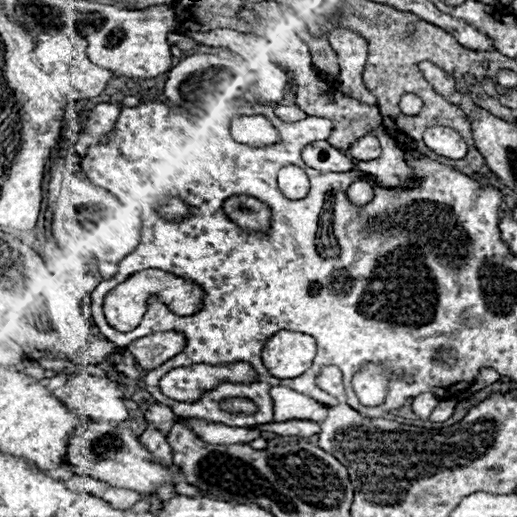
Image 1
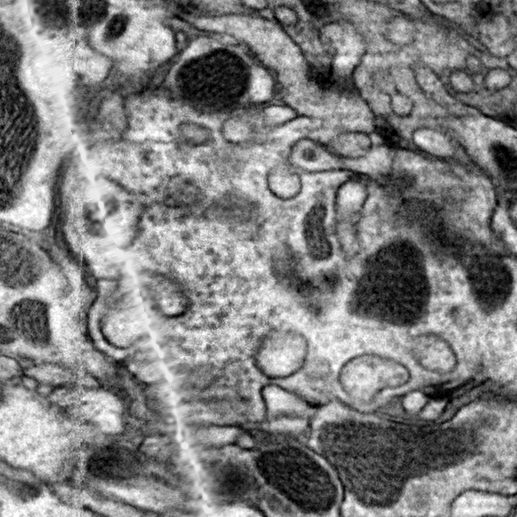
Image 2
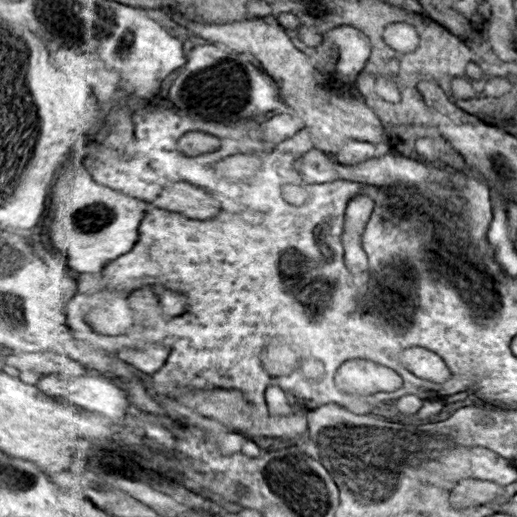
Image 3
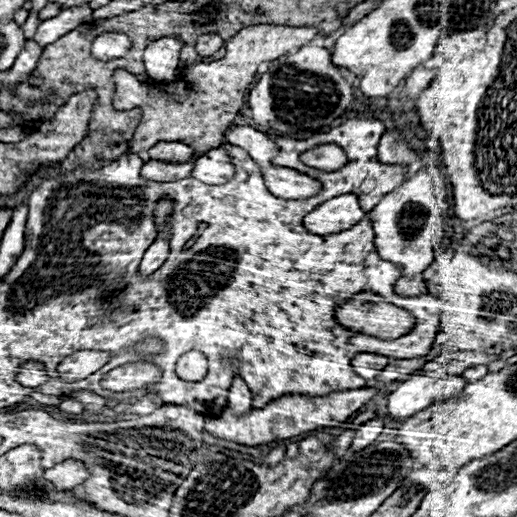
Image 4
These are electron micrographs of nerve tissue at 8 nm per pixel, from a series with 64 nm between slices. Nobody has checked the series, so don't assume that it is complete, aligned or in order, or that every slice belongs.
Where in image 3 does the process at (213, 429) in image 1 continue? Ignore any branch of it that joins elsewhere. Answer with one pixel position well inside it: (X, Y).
(234, 443)

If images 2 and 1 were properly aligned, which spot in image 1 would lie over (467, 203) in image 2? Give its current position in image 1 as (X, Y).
(477, 203)

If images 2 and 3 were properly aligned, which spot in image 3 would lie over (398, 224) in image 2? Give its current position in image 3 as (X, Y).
(400, 237)

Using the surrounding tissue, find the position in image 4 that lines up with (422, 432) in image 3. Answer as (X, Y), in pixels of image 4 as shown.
(81, 432)

